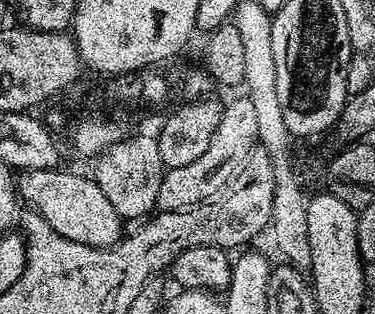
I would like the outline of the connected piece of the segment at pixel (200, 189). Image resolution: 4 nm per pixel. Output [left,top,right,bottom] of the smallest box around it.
[156,97,258,211]

